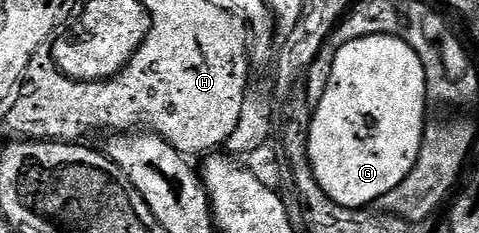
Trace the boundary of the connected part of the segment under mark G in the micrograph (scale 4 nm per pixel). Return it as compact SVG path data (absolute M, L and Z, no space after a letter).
M376 35L375 37L352 39L349 44L343 45L337 52L336 66L331 71L331 77L327 83L323 99L319 101L317 107L313 108L309 137L310 163L323 192L327 193L332 201L341 206L365 209L370 206L368 203L376 204L387 193L391 193L391 189L395 189L395 185L399 185L403 181L403 177L407 177L407 173L411 173L411 169L419 157L419 149L425 136L425 124L427 122L427 114L425 115L425 103L427 104L425 72L427 67L419 54L418 48L414 44L413 48L411 44L404 43L403 40L404 38L396 35Z

